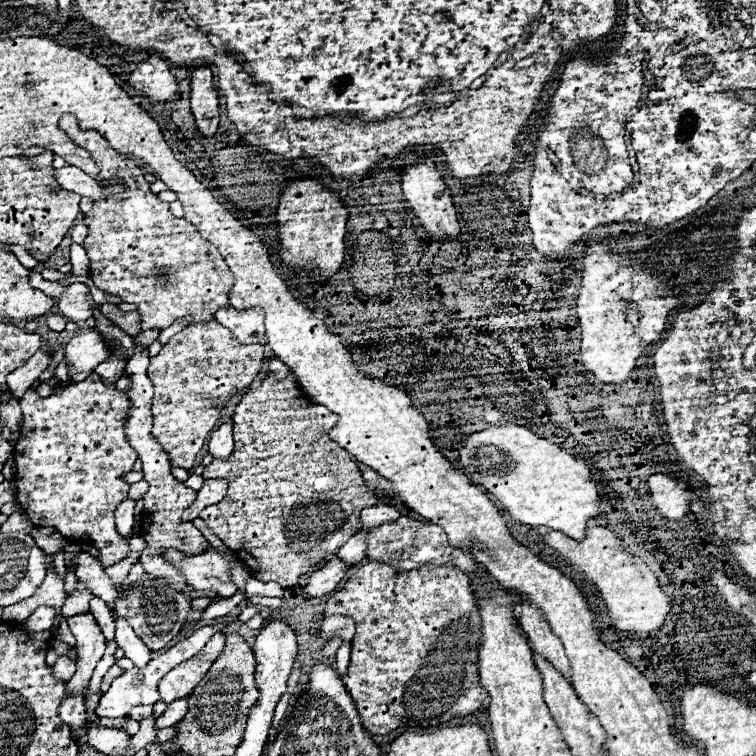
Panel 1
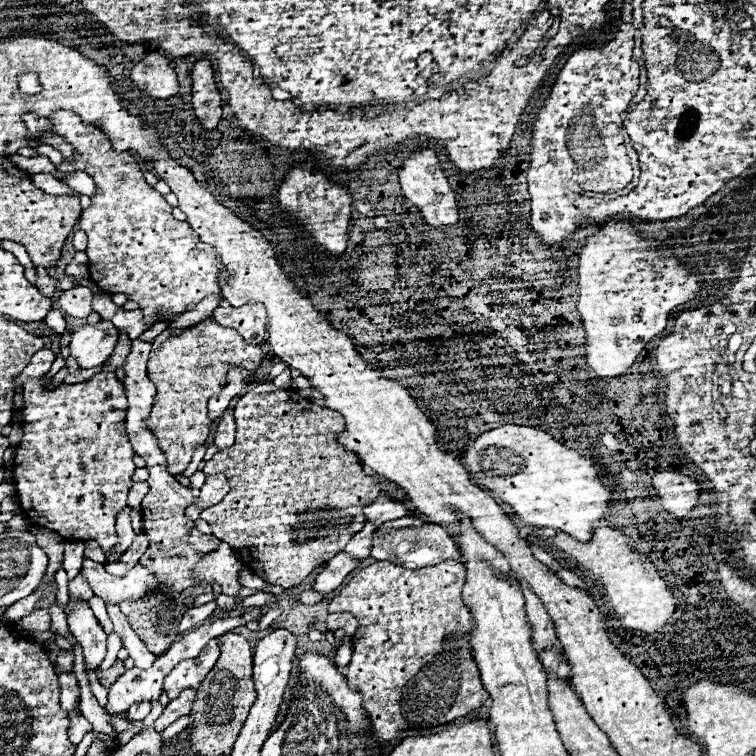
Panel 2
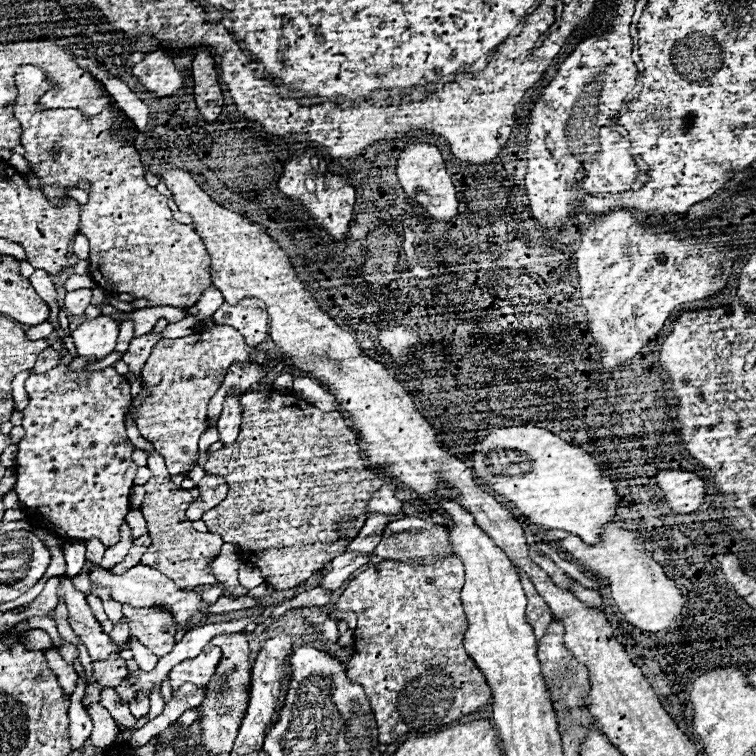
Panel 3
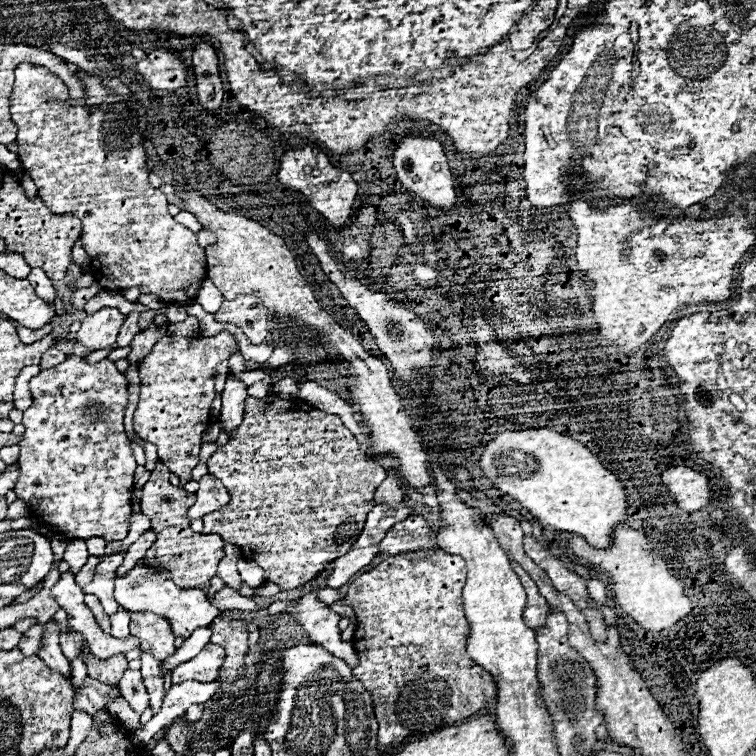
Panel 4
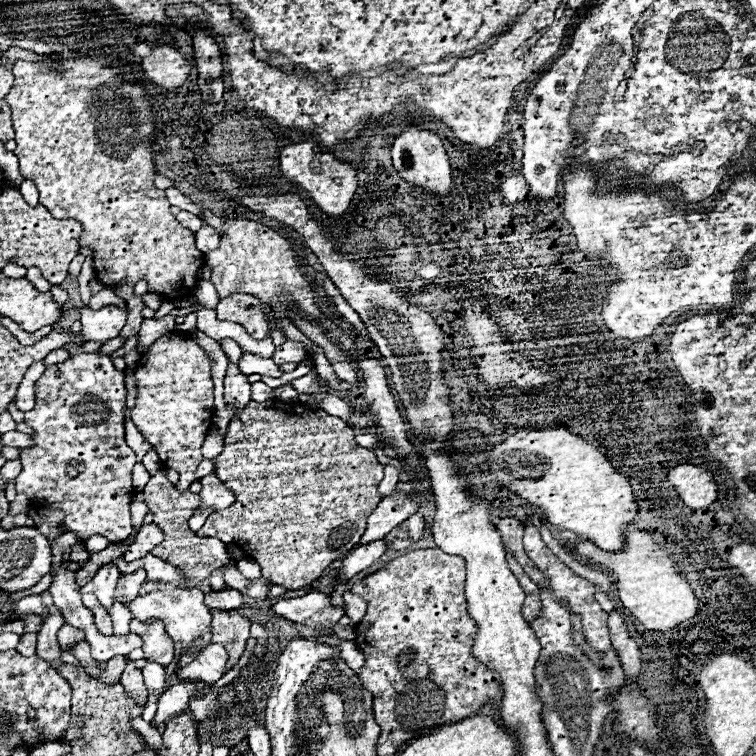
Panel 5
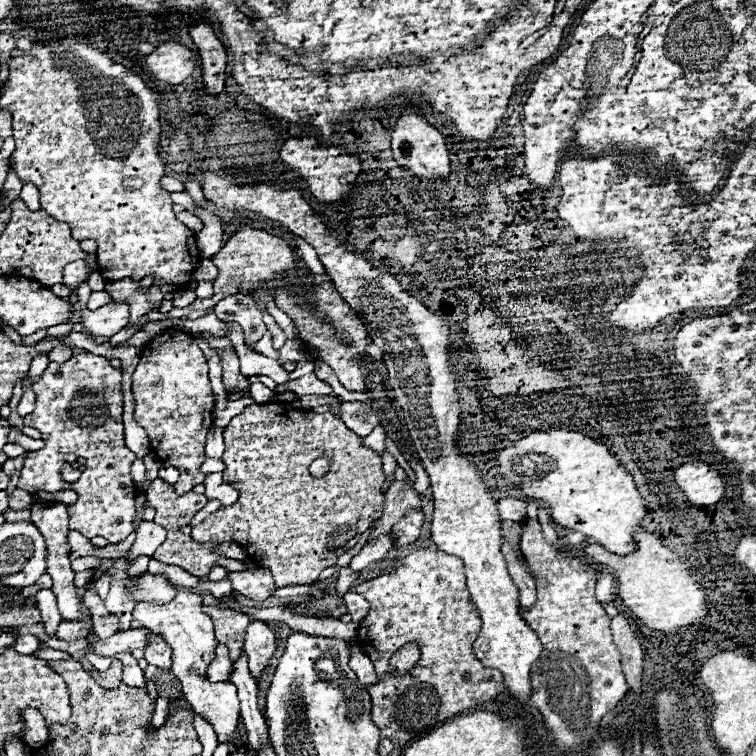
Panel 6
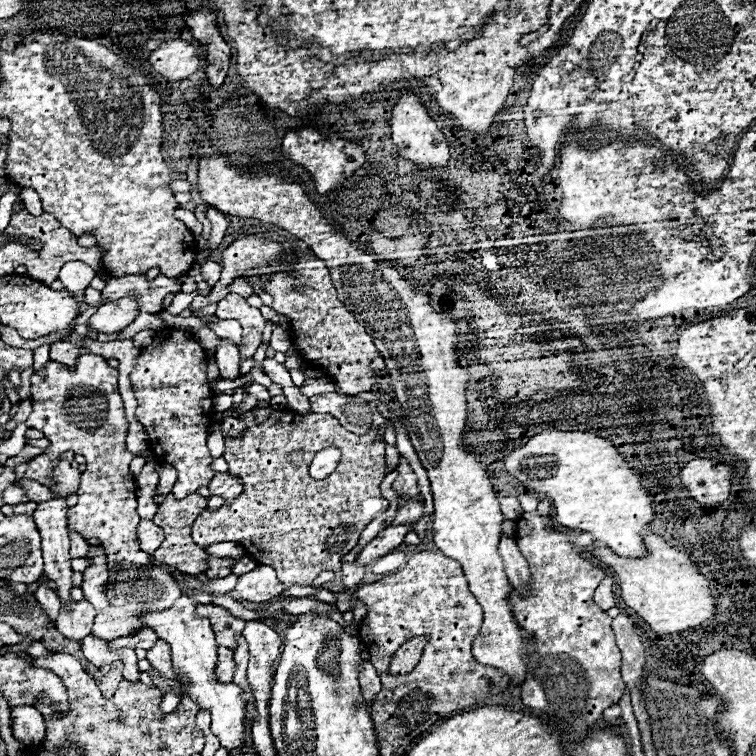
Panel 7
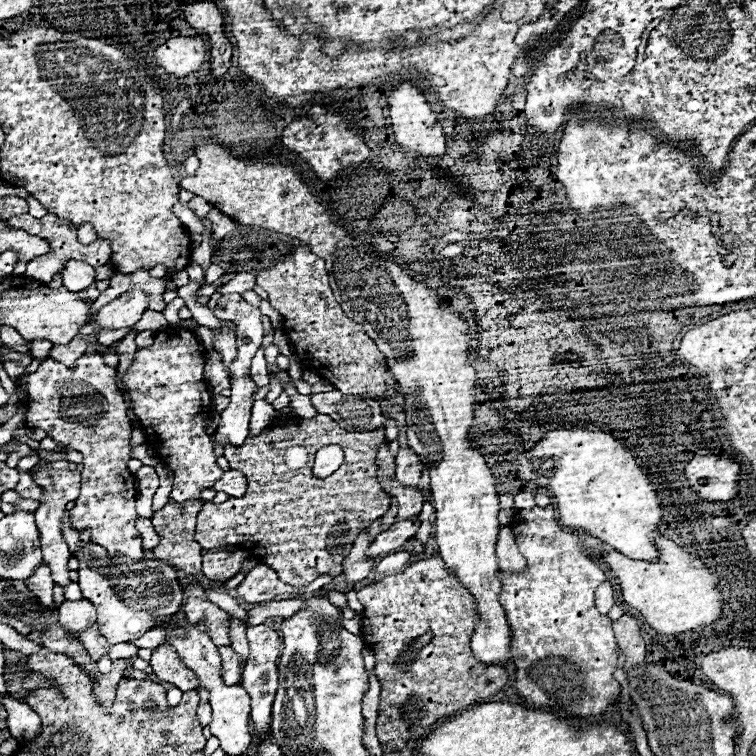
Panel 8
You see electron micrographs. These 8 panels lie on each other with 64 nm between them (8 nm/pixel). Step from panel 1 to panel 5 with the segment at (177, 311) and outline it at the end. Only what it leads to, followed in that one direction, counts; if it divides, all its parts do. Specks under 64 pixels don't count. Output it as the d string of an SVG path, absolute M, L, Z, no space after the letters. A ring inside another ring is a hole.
M74 50L74 54L76 54L76 58L66 58L62 54L52 52L52 54L44 54L44 62L16 60L14 66L12 66L14 86L10 88L10 92L6 94L4 100L10 104L10 108L12 108L12 122L16 124L16 128L14 128L16 130L16 138L14 140L16 140L18 146L16 146L14 154L18 156L18 162L20 162L20 174L24 176L24 180L32 180L38 186L38 190L40 190L40 204L46 206L48 212L54 218L60 218L60 220L72 218L72 220L78 220L82 224L82 234L80 234L78 242L80 242L80 246L92 246L94 248L94 268L96 268L96 276L98 276L100 282L104 282L106 286L114 286L114 284L130 284L130 286L134 286L136 282L146 280L150 292L162 292L170 300L188 298L194 292L196 284L198 284L196 272L204 264L204 254L200 250L196 250L196 246L194 246L194 232L184 228L170 214L170 202L168 202L164 190L158 190L154 186L154 178L156 178L158 170L156 170L156 164L152 160L152 150L150 148L152 148L152 142L154 142L156 118L152 114L148 92L138 82L126 80L120 74L118 68L108 66L100 58L94 58L94 56L90 56L86 52L80 52L80 50Z

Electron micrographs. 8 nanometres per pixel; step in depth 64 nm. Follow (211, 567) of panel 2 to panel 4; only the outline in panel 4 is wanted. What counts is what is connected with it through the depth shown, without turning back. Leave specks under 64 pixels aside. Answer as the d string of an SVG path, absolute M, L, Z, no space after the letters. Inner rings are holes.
M226 544L224 548L224 558L220 560L218 564L218 576L234 590L238 590L242 596L256 596L256 590L258 588L250 588L246 586L242 580L240 580L240 574L238 574L238 568L236 568L236 562L240 558L240 548L234 548L234 544Z

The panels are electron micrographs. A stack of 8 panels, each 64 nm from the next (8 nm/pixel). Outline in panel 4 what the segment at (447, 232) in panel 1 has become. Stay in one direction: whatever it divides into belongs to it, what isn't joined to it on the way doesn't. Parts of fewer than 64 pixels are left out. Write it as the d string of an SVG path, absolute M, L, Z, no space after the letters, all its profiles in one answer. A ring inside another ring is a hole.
M406 136L398 142L394 150L394 168L398 172L400 182L420 198L428 200L432 206L440 210L450 210L454 206L454 184L450 166L444 154L444 148L434 138L422 138L422 136Z

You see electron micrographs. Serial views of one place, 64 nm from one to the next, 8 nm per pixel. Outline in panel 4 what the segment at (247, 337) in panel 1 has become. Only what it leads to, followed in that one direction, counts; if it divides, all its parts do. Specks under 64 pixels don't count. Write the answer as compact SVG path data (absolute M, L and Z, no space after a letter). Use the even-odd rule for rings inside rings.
M250 294L238 296L234 300L224 300L216 316L220 316L222 322L240 326L248 338L254 338L254 344L264 342L270 332L268 310L256 296Z

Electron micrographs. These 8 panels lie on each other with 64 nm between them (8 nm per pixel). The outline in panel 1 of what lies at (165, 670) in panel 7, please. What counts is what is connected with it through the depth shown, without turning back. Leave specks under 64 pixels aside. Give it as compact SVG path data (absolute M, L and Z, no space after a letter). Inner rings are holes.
M146 578L146 580L142 580L142 584L138 588L128 592L120 600L116 600L114 610L118 612L118 616L122 616L130 622L134 632L144 640L144 644L152 652L158 652L158 650L166 648L180 632L182 622L186 620L186 616L190 612L190 598L186 598L184 592L174 592L172 588L168 588L168 584L164 580Z

